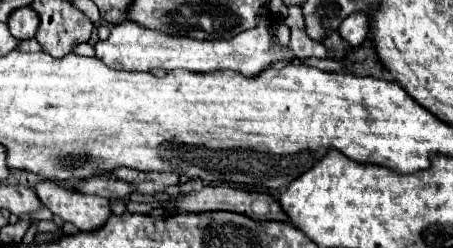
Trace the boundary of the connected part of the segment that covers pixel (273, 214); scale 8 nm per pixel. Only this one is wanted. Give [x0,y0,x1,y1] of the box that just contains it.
[174,186,288,222]

